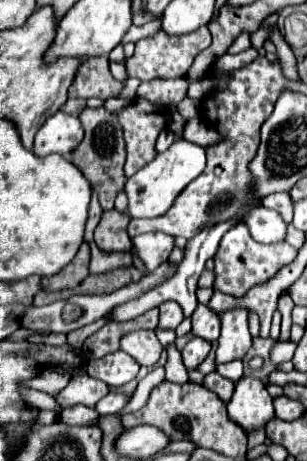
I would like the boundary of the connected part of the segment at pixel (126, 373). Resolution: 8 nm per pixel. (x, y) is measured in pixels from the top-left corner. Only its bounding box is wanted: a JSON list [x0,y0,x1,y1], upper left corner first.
[87,349,139,387]

